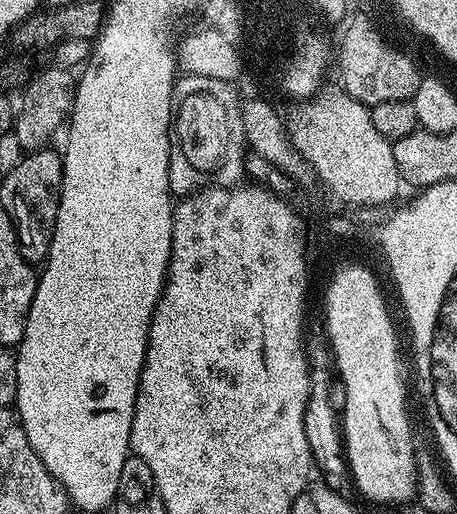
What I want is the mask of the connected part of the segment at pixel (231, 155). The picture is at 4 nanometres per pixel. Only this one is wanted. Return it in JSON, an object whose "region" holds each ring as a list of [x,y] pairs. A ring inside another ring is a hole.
{"region":[[[182,76],[176,82],[175,89],[179,100],[175,105],[175,145],[181,148],[181,157],[197,173],[210,177],[217,187],[232,187],[242,184],[245,173],[245,153],[247,154],[247,138],[245,124],[241,114],[241,101],[234,86],[223,79],[209,79],[194,76]]]}

